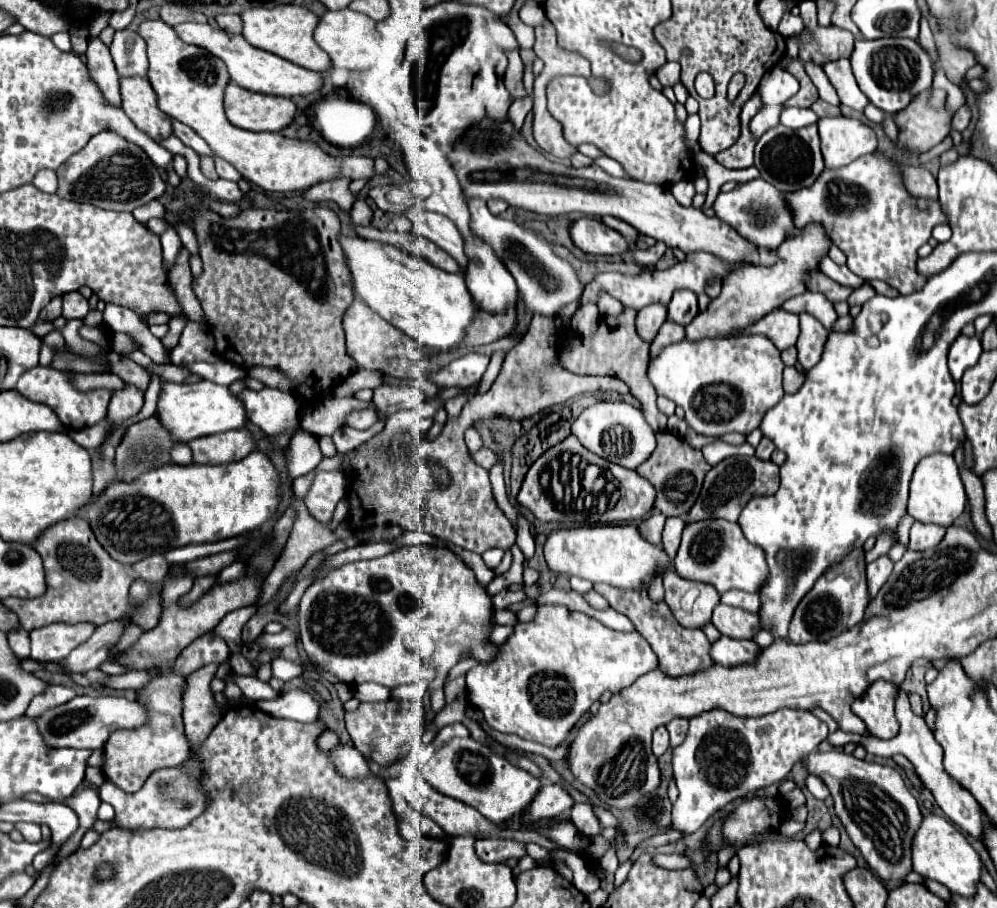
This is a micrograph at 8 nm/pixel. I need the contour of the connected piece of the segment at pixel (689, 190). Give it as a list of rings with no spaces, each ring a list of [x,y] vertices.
[[[679,181],[677,185],[671,185],[671,193],[673,193],[673,197],[675,197],[681,205],[689,207],[689,205],[691,205],[691,199],[693,199],[693,195],[695,195],[695,187],[693,187],[691,181]]]

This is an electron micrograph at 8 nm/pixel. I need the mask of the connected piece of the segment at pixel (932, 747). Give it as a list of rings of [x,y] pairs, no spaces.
[[[897,691],[897,699],[895,699],[895,713],[897,713],[897,721],[901,723],[901,729],[899,733],[891,739],[891,741],[883,741],[883,739],[877,739],[877,737],[871,737],[871,739],[863,739],[863,737],[857,737],[857,735],[851,735],[851,733],[845,733],[845,731],[835,731],[827,737],[829,743],[833,743],[835,747],[837,745],[847,745],[849,741],[855,741],[857,745],[865,747],[867,753],[873,753],[873,755],[879,755],[879,757],[893,757],[895,753],[903,753],[917,769],[917,775],[921,777],[923,785],[933,793],[937,805],[943,809],[943,813],[953,821],[957,823],[963,831],[971,833],[973,837],[981,839],[981,815],[979,815],[979,805],[977,801],[971,797],[971,793],[967,793],[967,789],[963,789],[955,779],[951,779],[947,775],[947,771],[943,769],[943,749],[941,745],[935,741],[933,737],[933,731],[929,729],[929,725],[925,723],[925,717],[921,715],[915,715],[911,705],[909,705],[909,699],[907,699],[907,693],[905,691]]]

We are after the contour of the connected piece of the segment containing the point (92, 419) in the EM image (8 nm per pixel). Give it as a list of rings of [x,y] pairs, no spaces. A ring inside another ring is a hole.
[[[37,365],[35,369],[29,369],[27,373],[23,373],[23,377],[19,377],[17,391],[21,395],[25,395],[27,399],[35,401],[35,403],[49,405],[59,415],[61,423],[67,429],[75,429],[75,431],[97,425],[105,417],[107,405],[109,405],[109,399],[111,399],[109,389],[93,389],[93,391],[81,393],[69,383],[65,373],[61,373],[57,369],[51,369],[51,367],[41,367],[41,365]]]

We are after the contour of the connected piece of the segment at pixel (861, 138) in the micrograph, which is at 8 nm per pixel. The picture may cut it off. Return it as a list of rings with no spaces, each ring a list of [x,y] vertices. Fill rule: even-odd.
[[[827,117],[819,119],[821,153],[827,169],[841,169],[861,155],[877,149],[873,129],[851,117]]]

